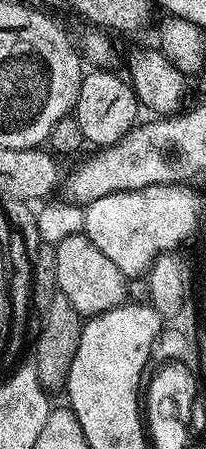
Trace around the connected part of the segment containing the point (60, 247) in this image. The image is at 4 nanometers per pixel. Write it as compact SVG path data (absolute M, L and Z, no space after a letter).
M86 235L63 237L63 241L55 244L57 251L57 287L56 290L75 305L82 317L92 317L99 313L107 313L126 302L127 277L119 269L119 265L109 260Z

